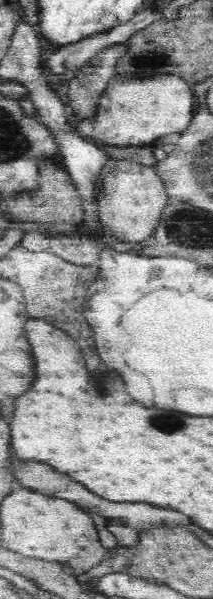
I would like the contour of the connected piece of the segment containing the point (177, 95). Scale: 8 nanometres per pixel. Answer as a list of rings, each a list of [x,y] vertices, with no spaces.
[[[114,76],[101,95],[95,119],[78,120],[76,130],[85,141],[114,147],[148,145],[167,134],[182,133],[196,113],[192,85],[178,76],[137,80]]]

